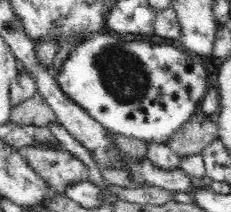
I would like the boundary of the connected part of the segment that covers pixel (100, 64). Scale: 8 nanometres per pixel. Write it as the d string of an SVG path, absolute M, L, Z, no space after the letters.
M99 33L91 41L79 44L64 61L57 80L67 97L88 111L104 128L155 143L164 142L191 116L200 112L201 102L207 93L205 67L185 51L171 45L124 41L115 34Z

